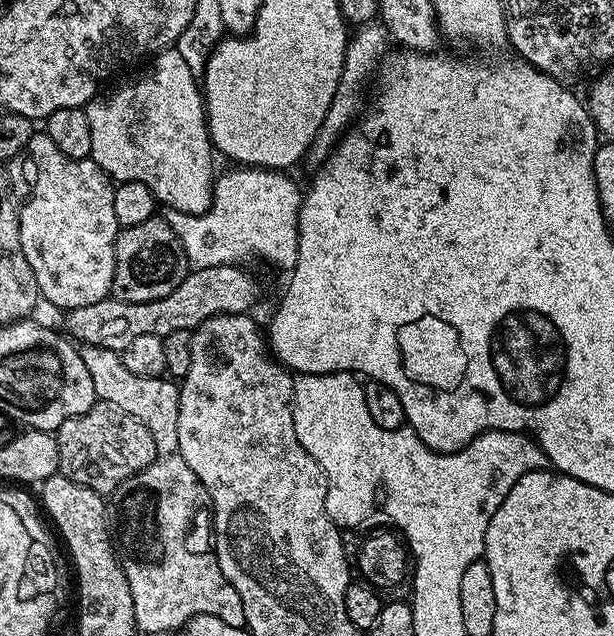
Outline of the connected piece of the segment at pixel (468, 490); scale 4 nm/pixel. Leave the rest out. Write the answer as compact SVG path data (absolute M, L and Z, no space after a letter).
M302 373L293 382L293 418L295 419L295 435L299 435L299 443L323 467L323 475L327 479L327 515L338 527L357 525L365 521L373 513L377 505L377 492L381 489L381 509L398 525L400 536L407 542L408 552L411 554L411 583L419 583L419 599L459 599L459 586L463 580L463 571L471 567L471 563L482 560L485 552L485 536L487 523L491 523L491 515L507 499L507 491L515 487L515 483L524 473L533 473L536 469L545 469L547 458L544 451L528 433L508 433L498 429L490 429L488 433L480 433L478 437L457 453L437 453L415 435L415 431L408 427L400 429L384 429L371 419L371 411L367 411L367 399L363 399L364 384L352 373Z

